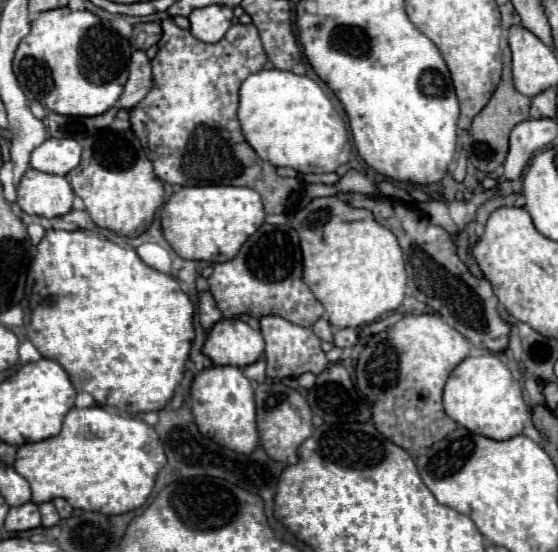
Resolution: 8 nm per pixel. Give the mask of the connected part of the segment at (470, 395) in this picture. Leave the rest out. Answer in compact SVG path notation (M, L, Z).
M494 353L468 357L452 371L444 387L444 411L468 431L496 441L520 435L526 421L530 419L530 407L524 401L520 383Z

